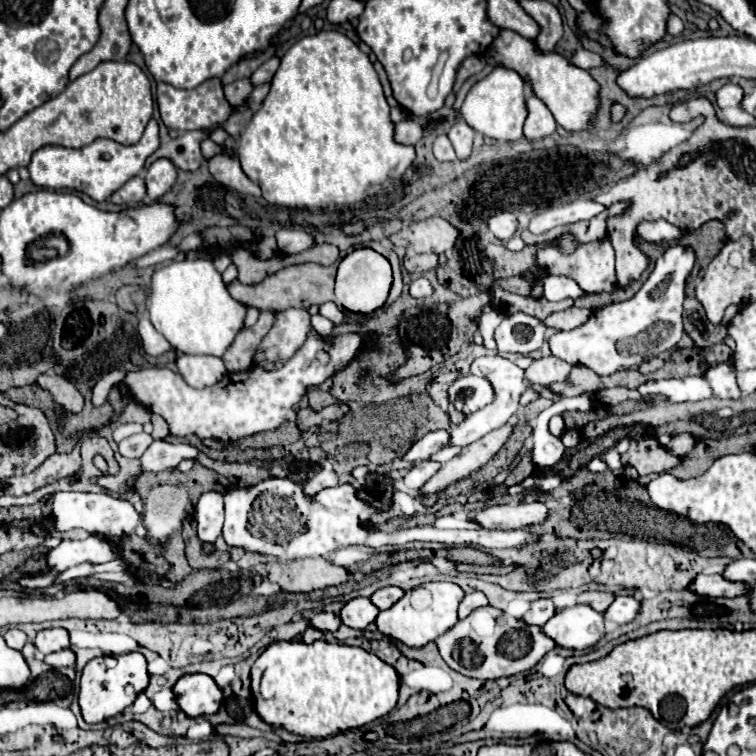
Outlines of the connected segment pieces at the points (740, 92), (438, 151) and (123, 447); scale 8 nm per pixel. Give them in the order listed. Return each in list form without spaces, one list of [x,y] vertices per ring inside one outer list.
[[[726,83],[718,93],[716,93],[716,103],[720,109],[724,107],[732,107],[732,105],[740,105],[744,99],[744,89],[736,83]]]
[[[438,135],[436,141],[434,141],[434,157],[438,161],[454,161],[456,159],[456,153],[454,153],[454,147],[448,139],[448,135]]]
[[[138,433],[138,435],[132,435],[124,441],[120,441],[118,445],[118,451],[124,455],[124,457],[140,457],[152,443],[154,439],[148,435],[148,433]]]

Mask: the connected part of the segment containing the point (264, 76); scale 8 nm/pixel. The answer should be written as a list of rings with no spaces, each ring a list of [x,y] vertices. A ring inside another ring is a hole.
[[[273,56],[264,62],[250,77],[252,84],[256,87],[262,83],[271,82],[274,73],[277,71],[280,64],[280,58]]]

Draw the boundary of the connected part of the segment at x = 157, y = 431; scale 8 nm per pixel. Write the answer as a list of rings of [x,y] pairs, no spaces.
[[[152,415],[152,425],[154,425],[154,431],[152,431],[154,439],[166,439],[168,437],[168,425],[164,423],[164,419],[160,415]]]

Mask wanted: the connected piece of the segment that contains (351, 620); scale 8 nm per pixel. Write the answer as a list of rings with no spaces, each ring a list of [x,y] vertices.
[[[366,597],[350,599],[340,611],[342,623],[352,629],[366,629],[376,619],[376,615],[378,615],[378,609]]]

